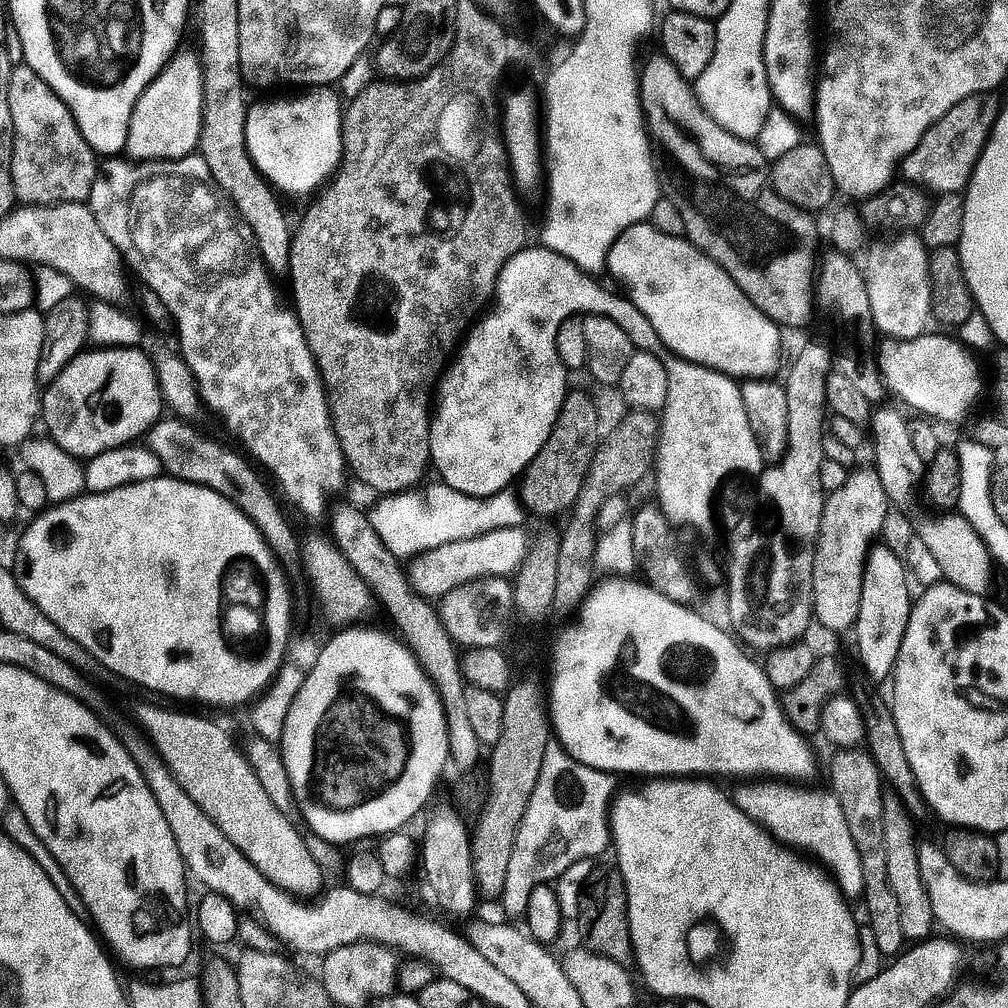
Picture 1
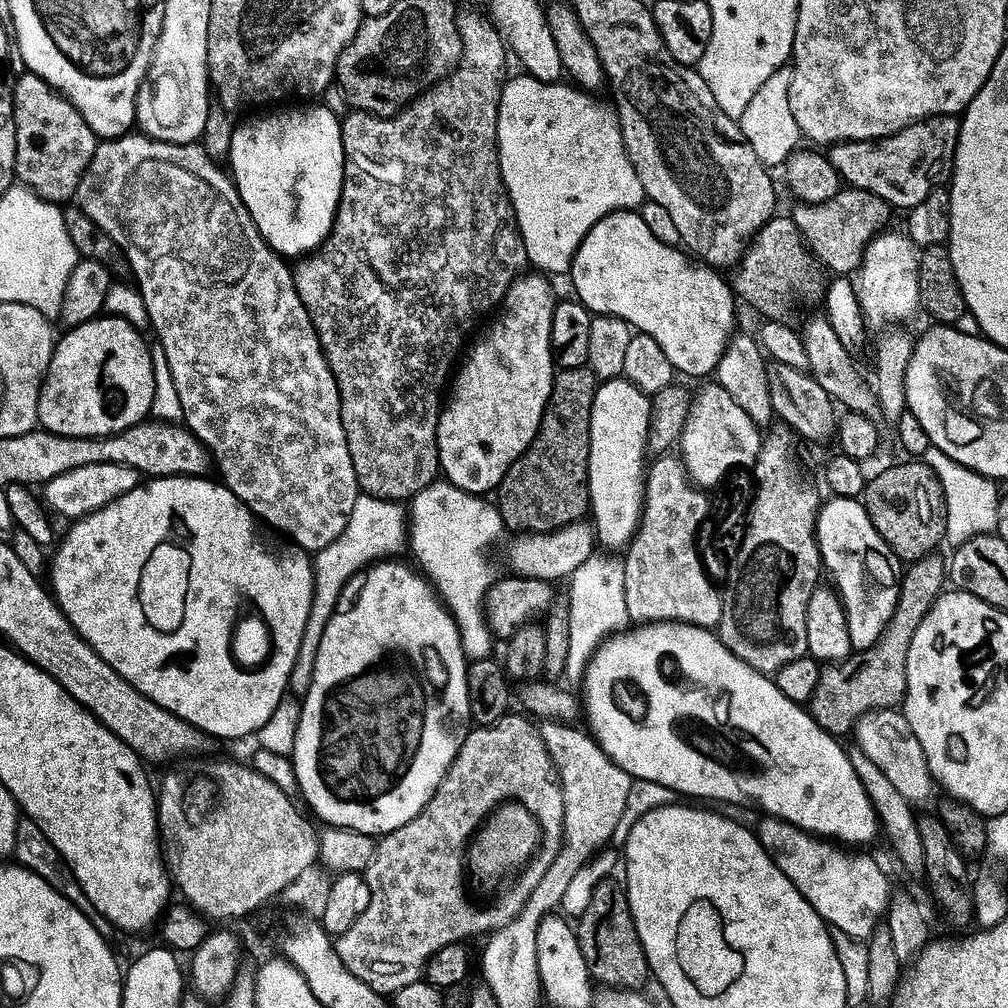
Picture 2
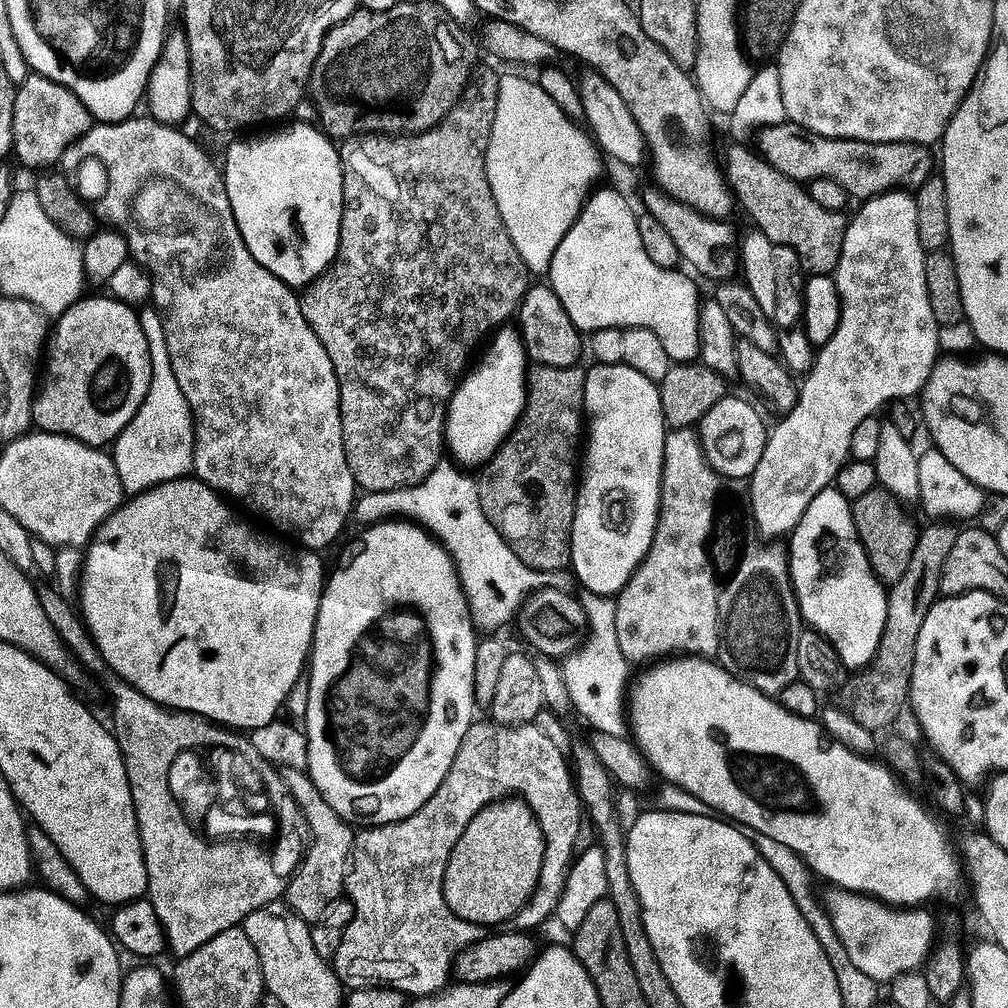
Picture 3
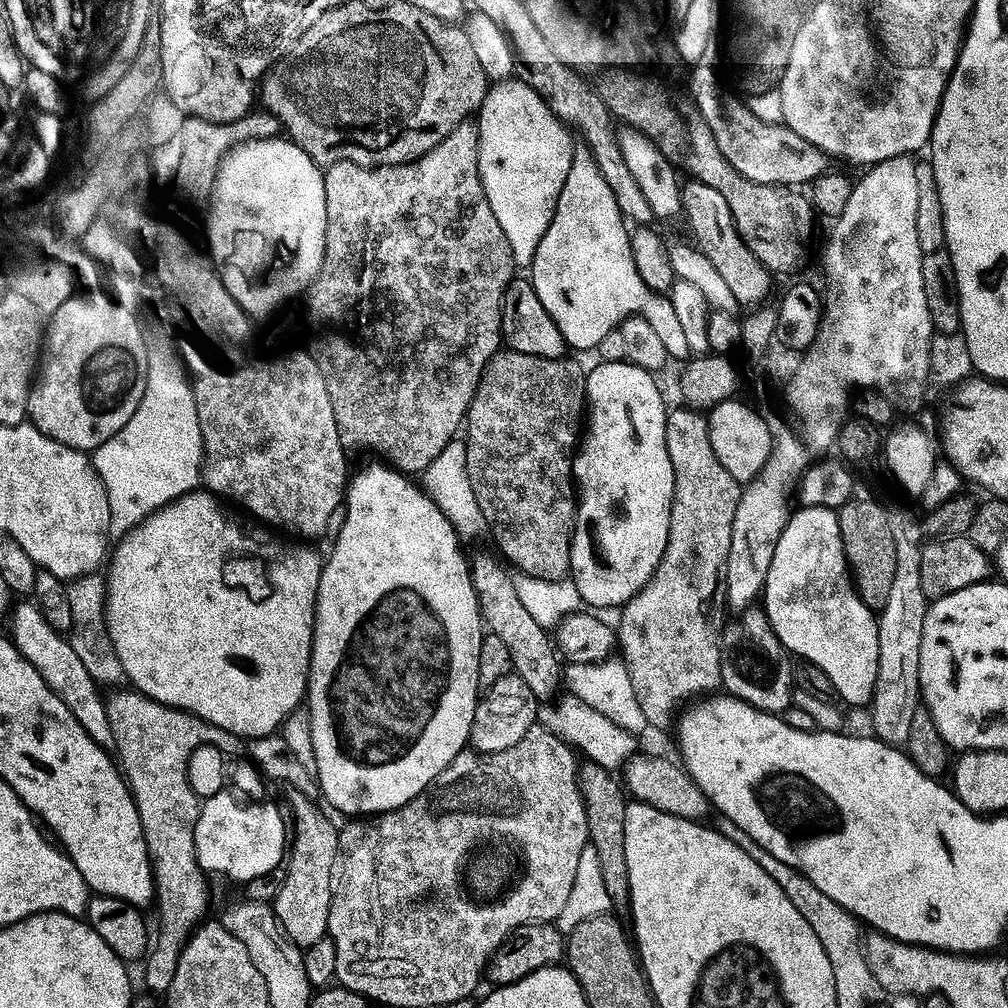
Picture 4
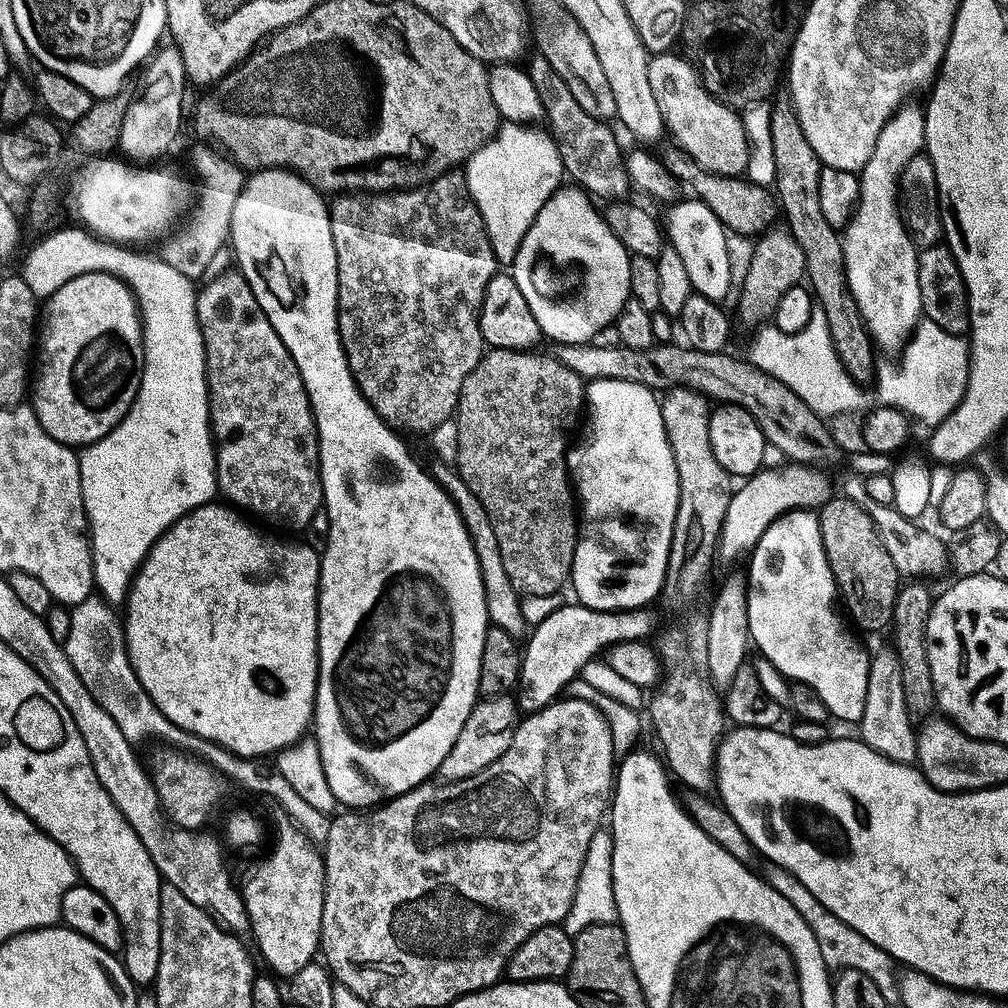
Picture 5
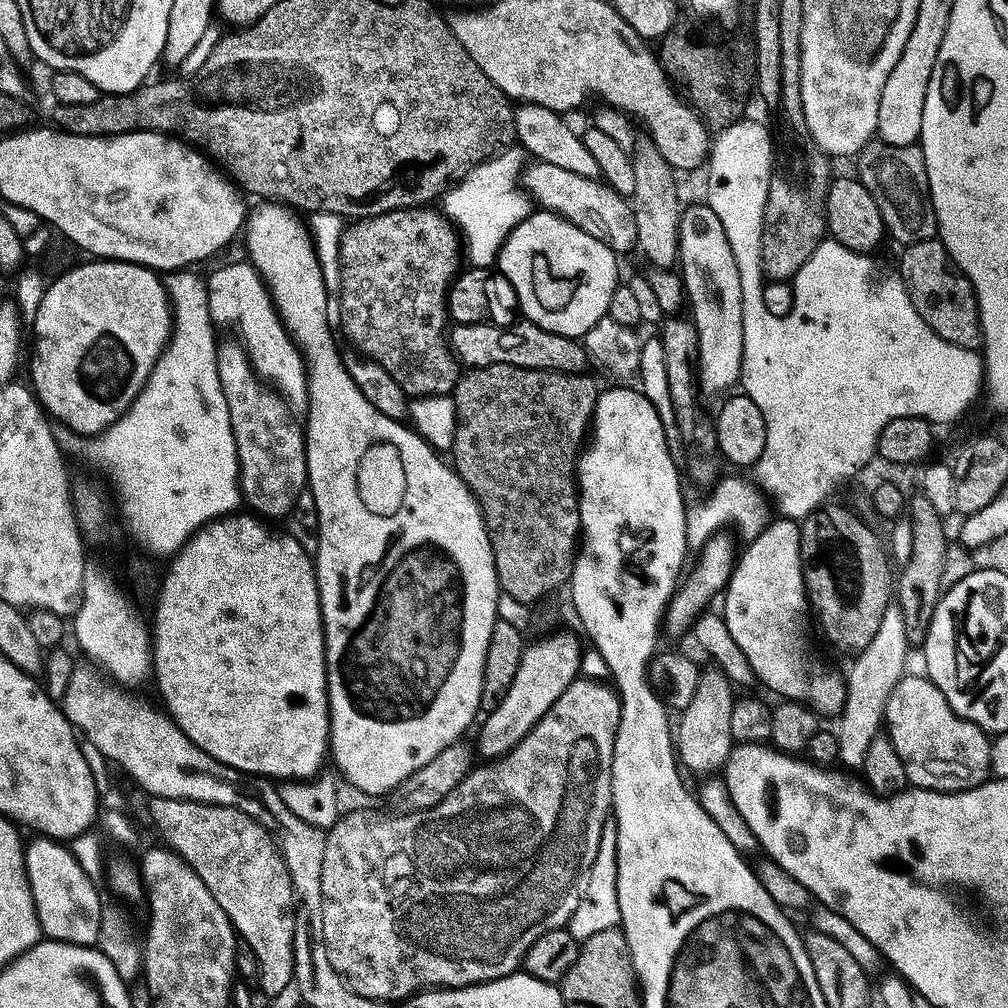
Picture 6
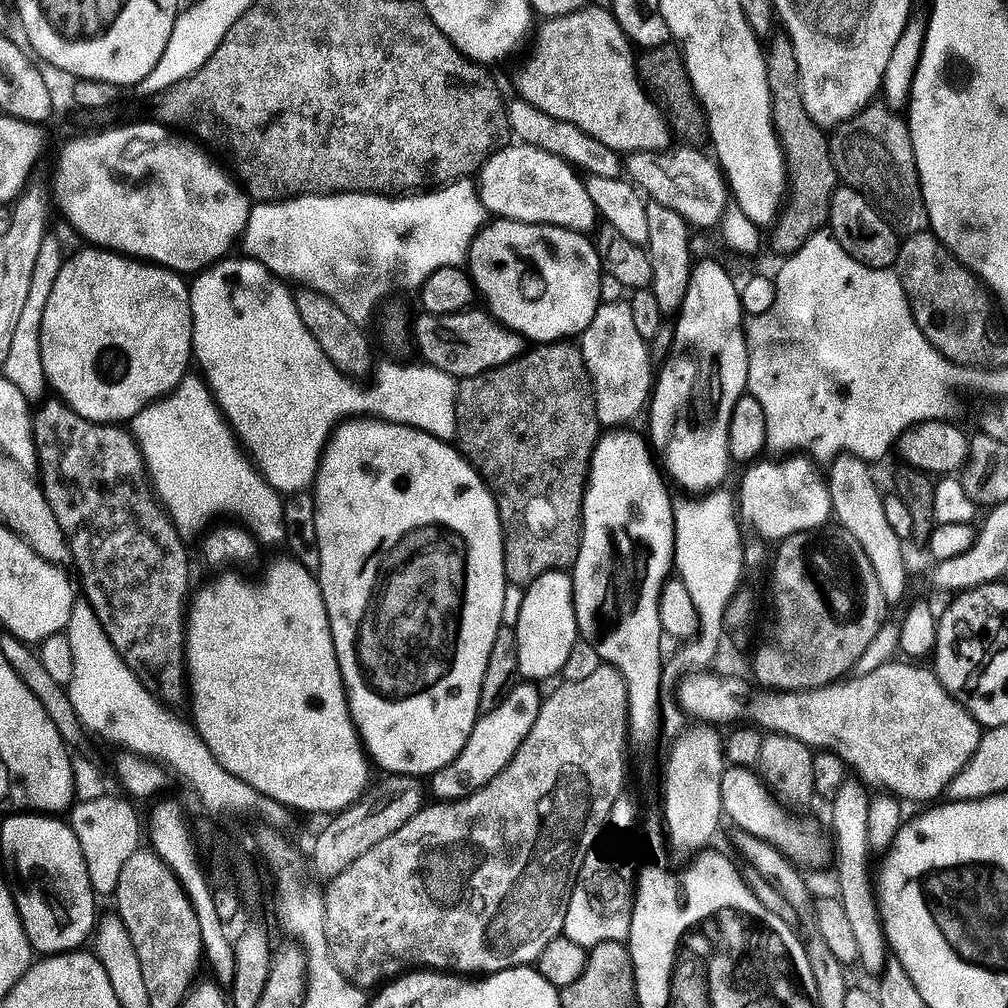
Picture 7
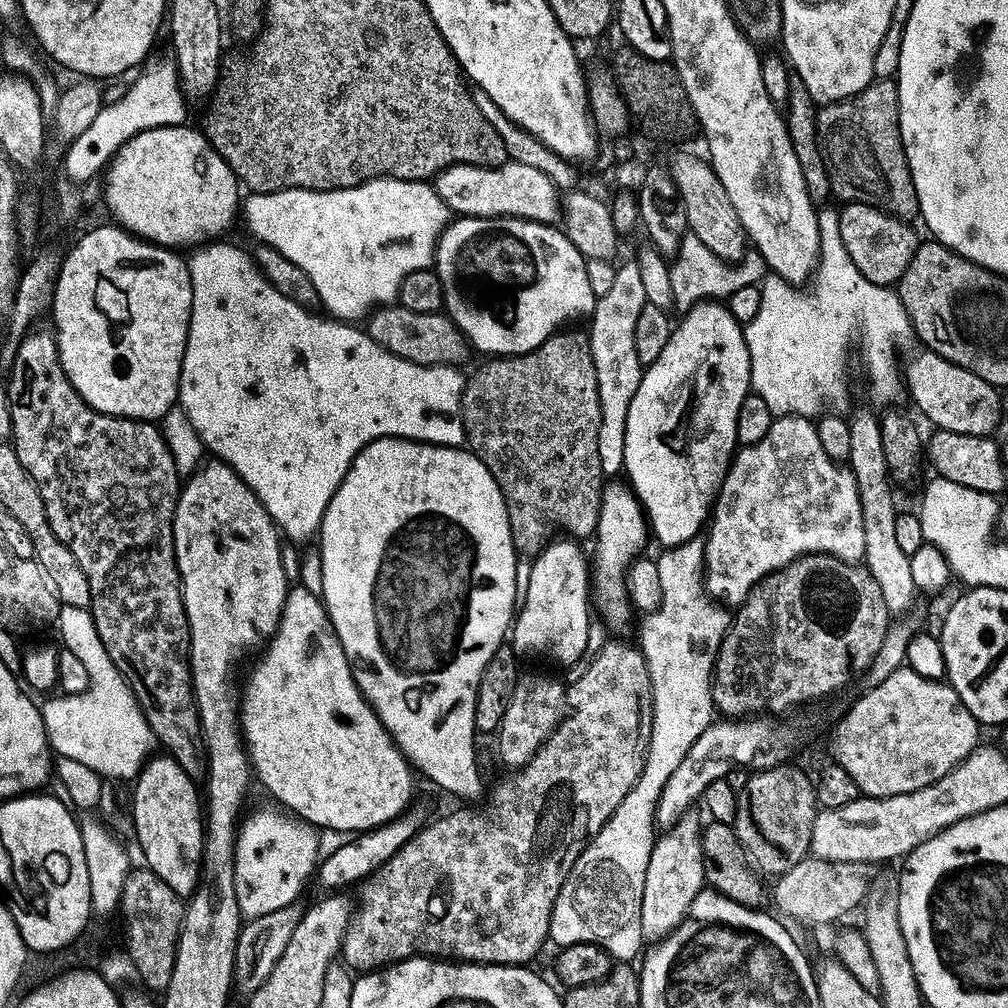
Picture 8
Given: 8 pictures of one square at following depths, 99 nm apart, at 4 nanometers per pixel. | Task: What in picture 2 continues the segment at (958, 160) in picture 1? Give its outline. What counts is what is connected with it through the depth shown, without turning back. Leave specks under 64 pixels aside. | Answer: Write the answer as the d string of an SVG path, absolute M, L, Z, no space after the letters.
M933 116L931 120L911 124L896 136L887 136L884 140L853 141L850 144L838 144L831 149L830 159L834 170L838 170L841 181L847 187L869 191L891 204L893 209L911 210L922 206L926 198L936 188L945 187L951 181L956 170L956 151L960 145L961 121L955 116Z

